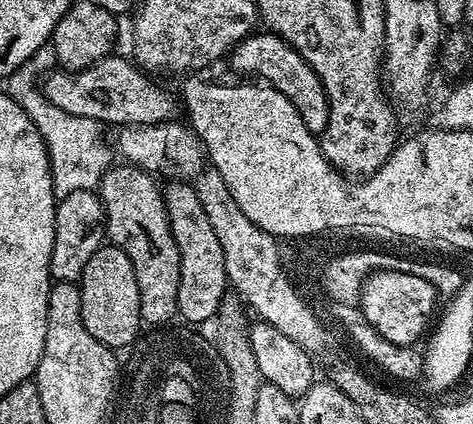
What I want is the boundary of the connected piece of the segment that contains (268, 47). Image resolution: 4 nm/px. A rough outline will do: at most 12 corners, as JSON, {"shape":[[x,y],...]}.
{"shape":[[280,35],[235,44],[232,69],[289,97],[312,135],[329,125],[317,73]]}

